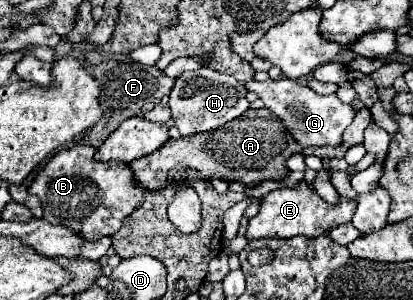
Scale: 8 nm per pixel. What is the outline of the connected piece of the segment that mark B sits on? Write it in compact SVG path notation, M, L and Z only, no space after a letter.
M75 145L71 149L63 149L59 151L33 179L29 193L37 195L41 205L43 205L43 219L49 221L51 225L65 225L69 229L73 229L77 235L81 235L87 241L99 241L105 235L113 235L123 219L135 209L139 207L139 201L143 201L143 189L135 183L133 173L129 169L127 163L119 163L119 161L95 161L95 147L91 145Z

